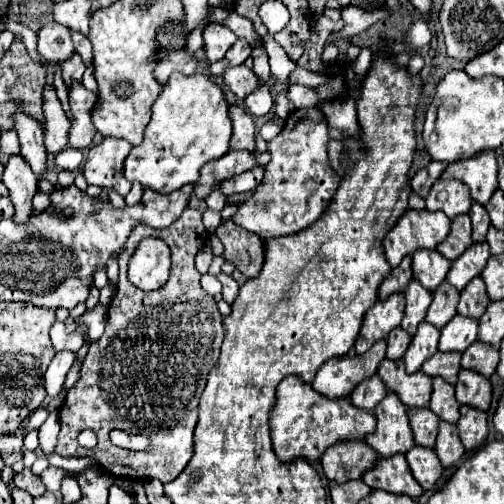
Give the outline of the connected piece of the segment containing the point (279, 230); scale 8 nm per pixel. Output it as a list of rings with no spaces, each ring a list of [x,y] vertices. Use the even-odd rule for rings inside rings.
[[[320,108],[296,110],[290,114],[284,130],[268,142],[272,162],[264,168],[260,188],[244,202],[238,202],[238,212],[232,216],[232,222],[258,234],[262,240],[296,234],[316,222],[340,182],[340,176],[328,162],[328,130],[328,122]]]

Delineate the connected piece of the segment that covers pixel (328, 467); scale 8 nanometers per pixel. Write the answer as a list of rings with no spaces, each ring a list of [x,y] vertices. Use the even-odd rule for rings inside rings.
[[[362,440],[336,442],[326,450],[320,462],[324,476],[330,482],[344,484],[350,480],[360,480],[362,474],[378,462],[378,454]]]

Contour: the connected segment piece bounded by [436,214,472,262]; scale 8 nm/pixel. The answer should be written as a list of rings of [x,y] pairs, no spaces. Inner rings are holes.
[[[468,214],[464,216],[456,216],[456,220],[452,220],[452,228],[450,228],[450,234],[448,238],[436,248],[444,258],[448,258],[450,262],[456,260],[470,244],[472,244],[472,238],[470,238],[470,218]]]

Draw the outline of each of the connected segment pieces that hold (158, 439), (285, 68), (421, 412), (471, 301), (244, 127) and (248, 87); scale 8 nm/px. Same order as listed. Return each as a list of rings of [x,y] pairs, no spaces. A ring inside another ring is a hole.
[[[186,208],[182,216],[168,228],[164,230],[154,230],[144,224],[136,224],[132,228],[132,234],[128,236],[128,242],[124,244],[124,250],[118,256],[120,262],[120,272],[118,272],[118,292],[114,300],[108,306],[108,322],[106,330],[100,340],[92,342],[86,360],[82,364],[80,380],[68,390],[66,400],[60,408],[60,436],[58,436],[58,446],[56,454],[64,458],[80,458],[80,456],[90,456],[94,458],[108,474],[116,478],[132,478],[136,482],[142,480],[160,480],[162,484],[172,482],[190,462],[192,450],[194,450],[194,426],[198,422],[198,402],[202,396],[202,390],[206,386],[206,376],[210,368],[216,364],[220,346],[222,346],[222,316],[218,312],[216,300],[208,296],[202,286],[200,286],[200,272],[194,266],[194,256],[198,250],[204,246],[208,238],[208,232],[204,230],[202,224],[202,212],[194,208]],[[142,238],[160,238],[168,244],[172,252],[172,268],[170,268],[170,278],[168,282],[154,292],[144,292],[128,282],[126,270],[128,270],[128,260],[134,254],[136,244]],[[90,428],[98,436],[98,446],[94,450],[86,450],[78,444],[78,434]],[[110,430],[126,430],[130,434],[142,434],[150,438],[150,444],[144,452],[132,452],[134,458],[128,458],[130,452],[124,448],[116,448],[110,442]]]
[[[274,40],[264,42],[264,48],[266,48],[268,56],[270,56],[272,74],[274,74],[278,80],[288,80],[290,72],[296,68],[296,64],[288,58],[288,54],[286,54]]]
[[[408,408],[408,418],[414,432],[414,442],[424,448],[434,448],[440,418],[432,414],[430,408]]]
[[[476,276],[462,292],[460,292],[460,302],[458,302],[458,314],[468,316],[468,318],[480,318],[484,314],[486,306],[490,304],[486,286],[480,276]]]
[[[239,105],[229,106],[229,116],[232,120],[232,140],[230,140],[230,148],[232,150],[248,150],[248,152],[256,152],[256,144],[254,144],[254,122],[252,116]]]
[[[244,64],[228,68],[224,72],[224,82],[240,100],[244,100],[248,94],[252,94],[260,86],[260,80],[256,78],[256,74],[248,70]]]

